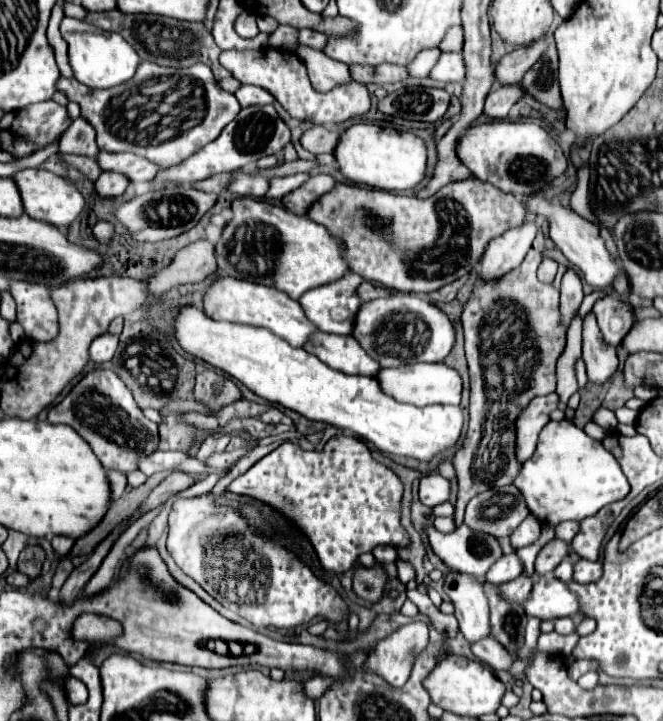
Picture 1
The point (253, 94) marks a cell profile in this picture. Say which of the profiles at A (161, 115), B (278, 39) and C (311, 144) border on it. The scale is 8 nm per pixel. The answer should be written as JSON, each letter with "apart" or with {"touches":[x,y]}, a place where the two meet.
{"A":{"touches":[237,100]},"B":"apart","C":"apart"}

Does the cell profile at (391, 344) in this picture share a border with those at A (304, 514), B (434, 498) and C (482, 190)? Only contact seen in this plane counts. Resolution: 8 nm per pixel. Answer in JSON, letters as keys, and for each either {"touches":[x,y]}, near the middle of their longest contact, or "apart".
{"A":"apart","B":"apart","C":{"touches":[408,292]}}

